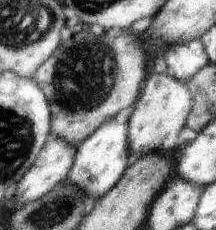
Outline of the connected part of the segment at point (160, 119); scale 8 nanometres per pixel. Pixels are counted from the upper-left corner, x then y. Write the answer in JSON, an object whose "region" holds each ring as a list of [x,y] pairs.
{"region":[[[150,73],[144,83],[143,93],[139,103],[128,120],[128,146],[131,161],[139,160],[154,151],[170,151],[176,147],[176,137],[186,125],[194,109],[194,96],[186,82],[177,80],[173,76]]]}

